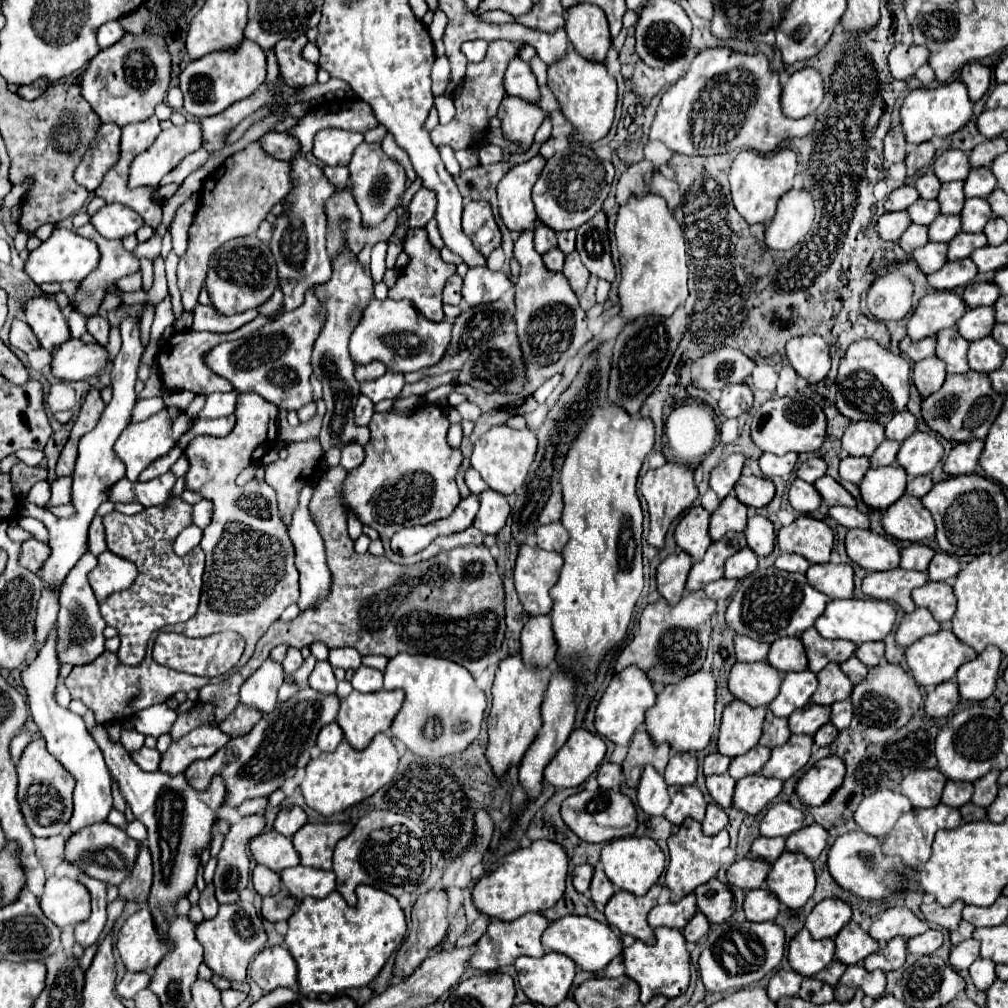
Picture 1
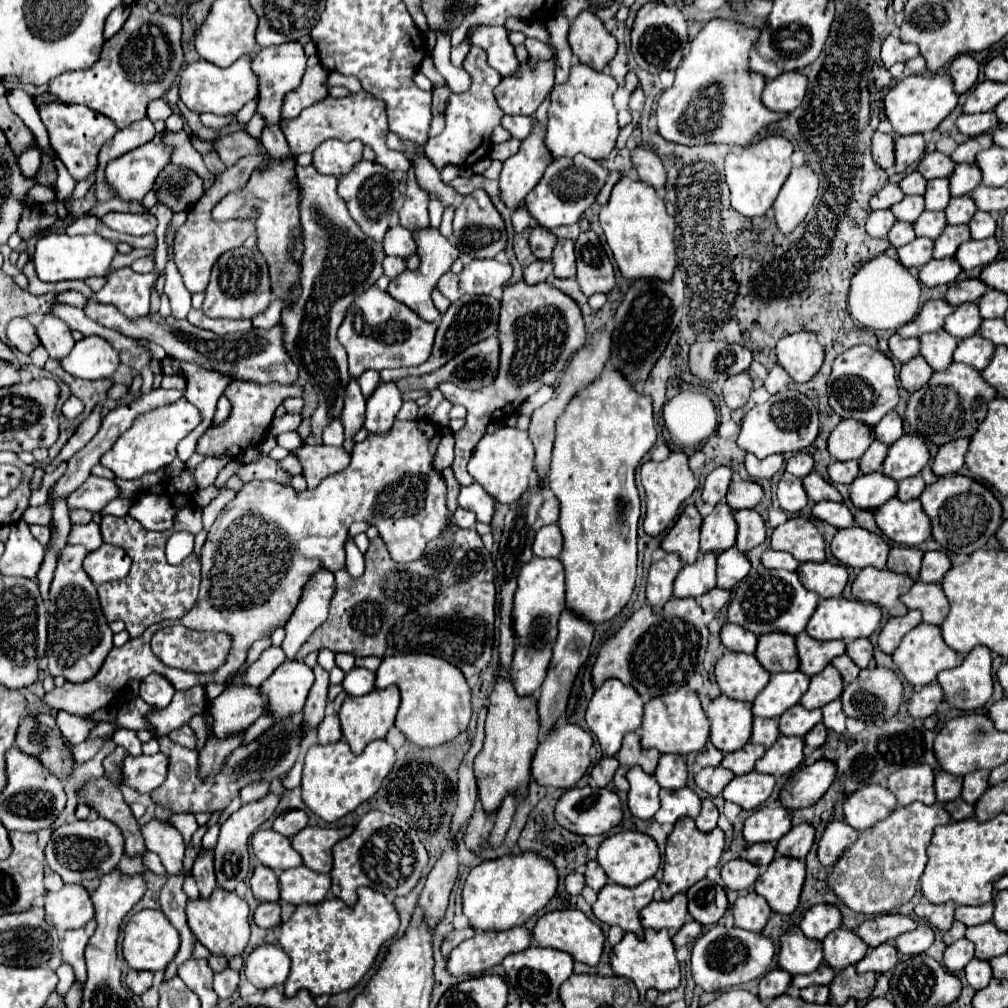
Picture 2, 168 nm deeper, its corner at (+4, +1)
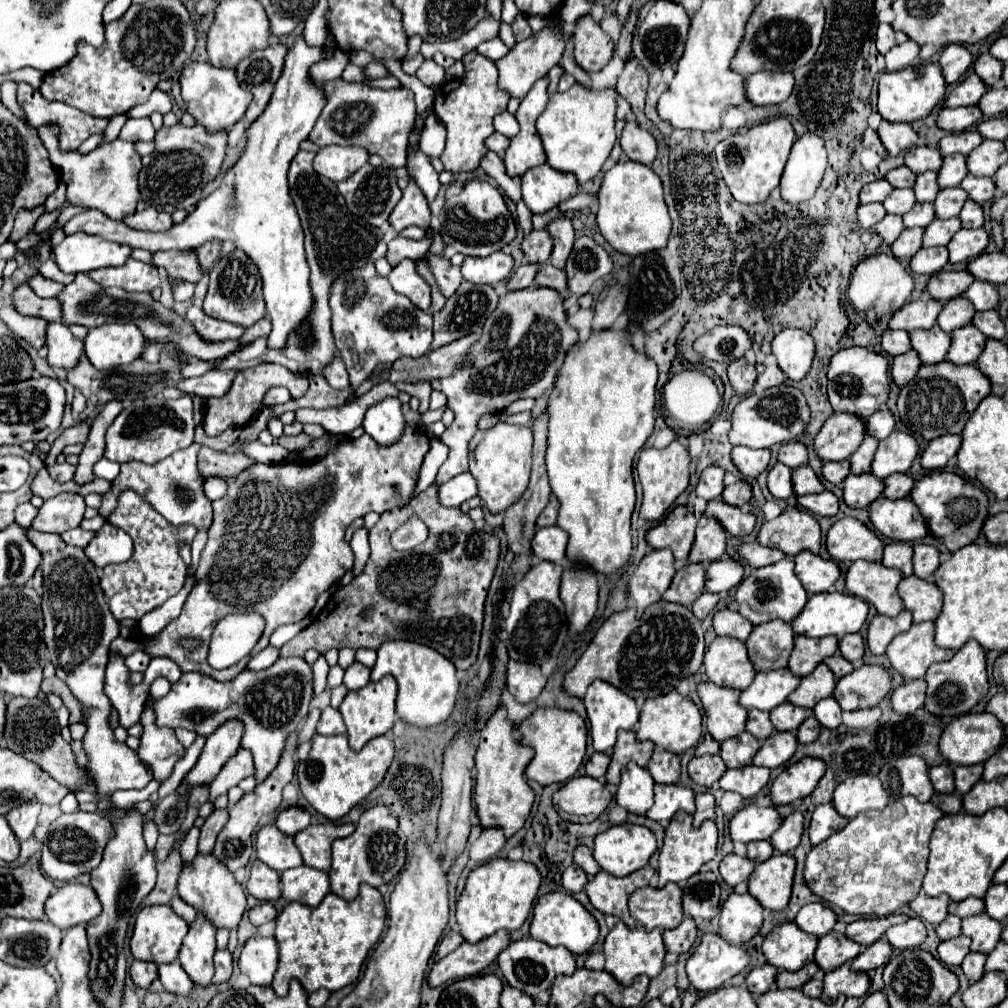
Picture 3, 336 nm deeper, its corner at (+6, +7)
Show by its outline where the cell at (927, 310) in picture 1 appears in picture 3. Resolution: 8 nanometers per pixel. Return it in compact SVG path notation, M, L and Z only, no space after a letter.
M921 298L921 300L909 302L905 304L905 308L901 308L891 316L889 328L893 330L897 328L905 332L913 332L917 328L923 328L923 330L933 328L941 310L943 310L943 304L933 298Z

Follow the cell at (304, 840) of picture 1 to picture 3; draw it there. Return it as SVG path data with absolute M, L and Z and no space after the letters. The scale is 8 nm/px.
M317 824L307 826L305 830L297 832L295 844L303 856L303 862L317 870L329 870L331 866L331 844L335 838L345 838L355 830L353 824Z

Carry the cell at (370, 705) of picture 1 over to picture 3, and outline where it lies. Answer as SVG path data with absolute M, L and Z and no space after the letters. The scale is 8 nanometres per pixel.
M383 676L377 684L369 682L361 690L347 692L343 704L339 706L339 712L341 712L343 722L347 726L347 738L349 738L349 746L353 750L361 750L371 738L381 736L393 728L393 724L395 724L395 698L397 698L397 682L393 676Z

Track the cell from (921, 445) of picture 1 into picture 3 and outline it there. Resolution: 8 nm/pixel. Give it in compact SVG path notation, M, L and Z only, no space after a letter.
M895 430L879 444L871 472L879 478L891 476L895 472L909 472L917 454L919 454L917 440L907 432Z

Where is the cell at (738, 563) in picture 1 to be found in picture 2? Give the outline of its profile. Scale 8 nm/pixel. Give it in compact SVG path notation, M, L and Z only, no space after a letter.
M729 548L717 558L717 588L731 590L739 580L743 580L751 570L745 554L737 548Z

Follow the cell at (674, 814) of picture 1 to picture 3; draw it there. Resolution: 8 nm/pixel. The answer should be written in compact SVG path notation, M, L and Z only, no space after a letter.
M655 784L655 804L647 812L651 820L671 820L677 810L695 812L695 792L681 784Z

